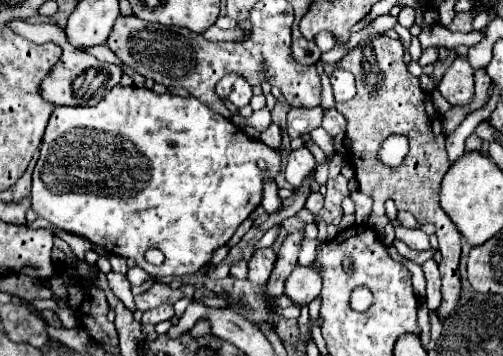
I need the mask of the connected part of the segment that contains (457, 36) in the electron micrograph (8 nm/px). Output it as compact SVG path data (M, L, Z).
M433 24L423 28L418 39L423 49L428 47L455 48L459 45L471 47L486 37L485 31L473 31L469 33L451 32L440 24Z

